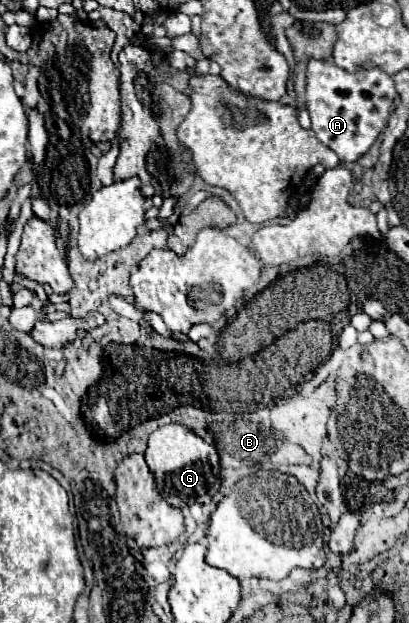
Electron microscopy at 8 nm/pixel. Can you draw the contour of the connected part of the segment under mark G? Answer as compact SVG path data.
M163 425L149 435L145 461L155 477L155 487L159 495L173 507L185 507L211 493L219 491L221 479L217 475L217 453L213 445L207 445L201 437L185 429L183 425Z

